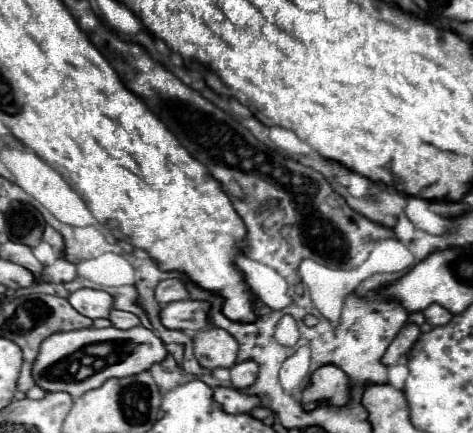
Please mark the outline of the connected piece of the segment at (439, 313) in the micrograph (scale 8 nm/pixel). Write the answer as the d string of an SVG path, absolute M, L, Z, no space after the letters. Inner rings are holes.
M432 304L426 308L426 322L430 326L444 326L450 322L450 318L452 318L452 314L446 308L442 308L440 304Z

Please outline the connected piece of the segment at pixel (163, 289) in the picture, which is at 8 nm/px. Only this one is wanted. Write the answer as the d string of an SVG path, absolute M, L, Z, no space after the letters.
M176 278L172 280L162 280L156 288L156 302L160 306L164 304L170 304L170 302L176 302L176 300L186 300L188 298L188 292L184 288L184 284Z

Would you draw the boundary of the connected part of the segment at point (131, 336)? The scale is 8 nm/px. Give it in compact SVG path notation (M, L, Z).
M144 326L130 330L82 328L74 332L56 332L40 344L32 366L32 378L36 386L46 392L68 392L72 398L78 398L92 388L100 388L108 378L144 372L152 364L162 362L166 354L162 340Z

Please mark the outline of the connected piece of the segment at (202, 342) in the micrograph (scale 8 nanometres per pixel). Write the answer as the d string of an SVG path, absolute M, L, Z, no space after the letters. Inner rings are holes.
M206 328L194 338L194 356L202 368L232 368L238 342L222 328Z

